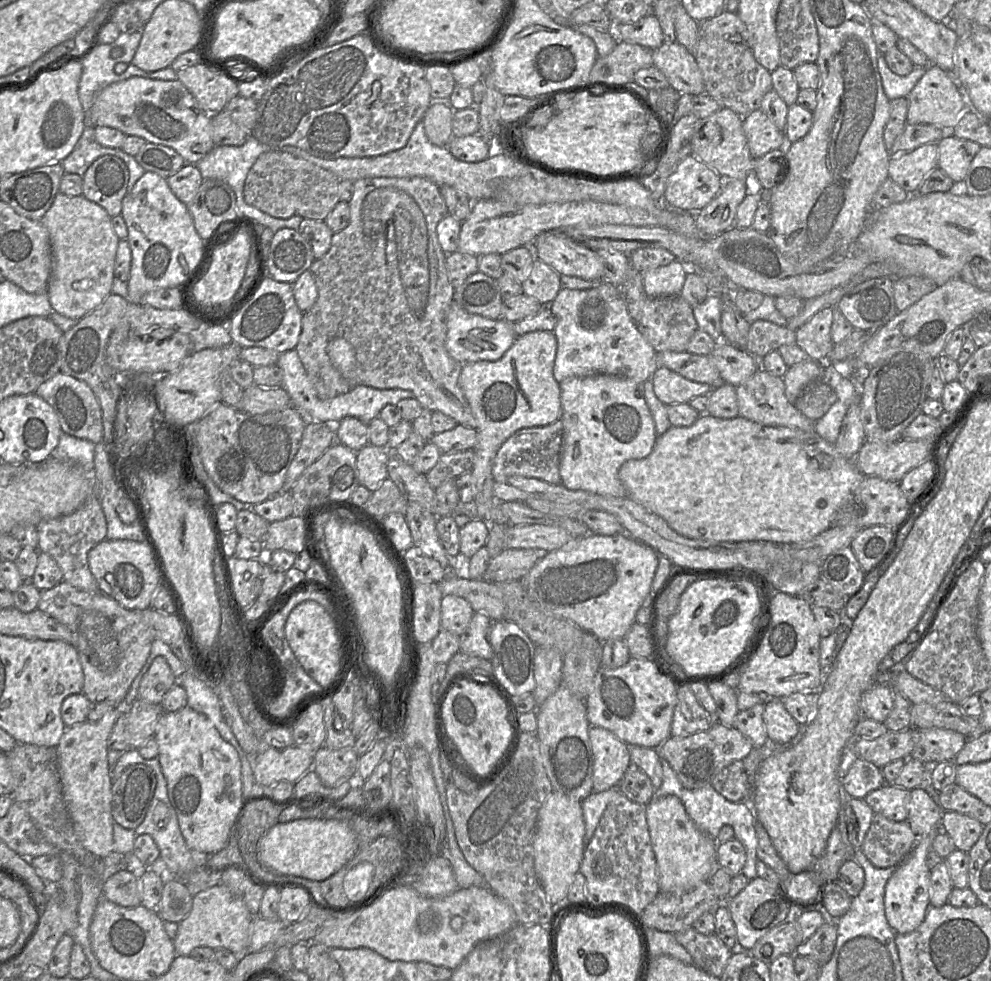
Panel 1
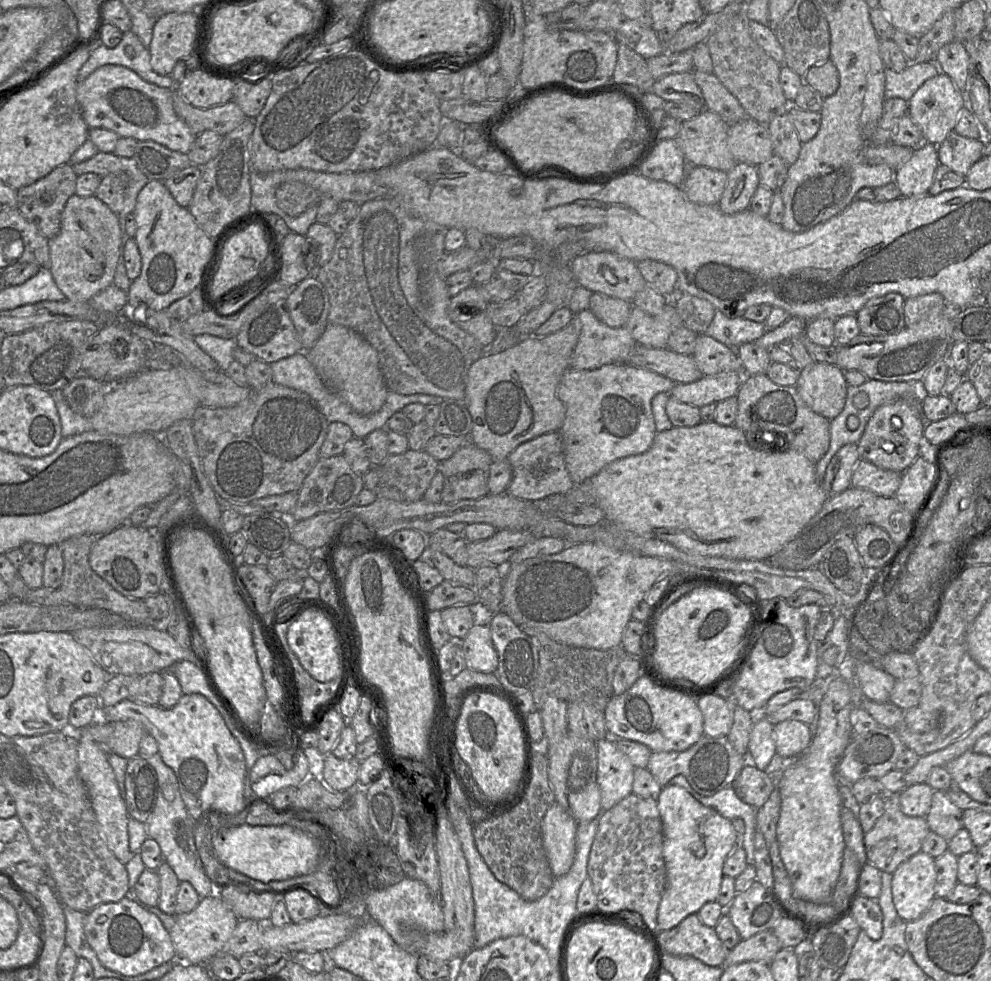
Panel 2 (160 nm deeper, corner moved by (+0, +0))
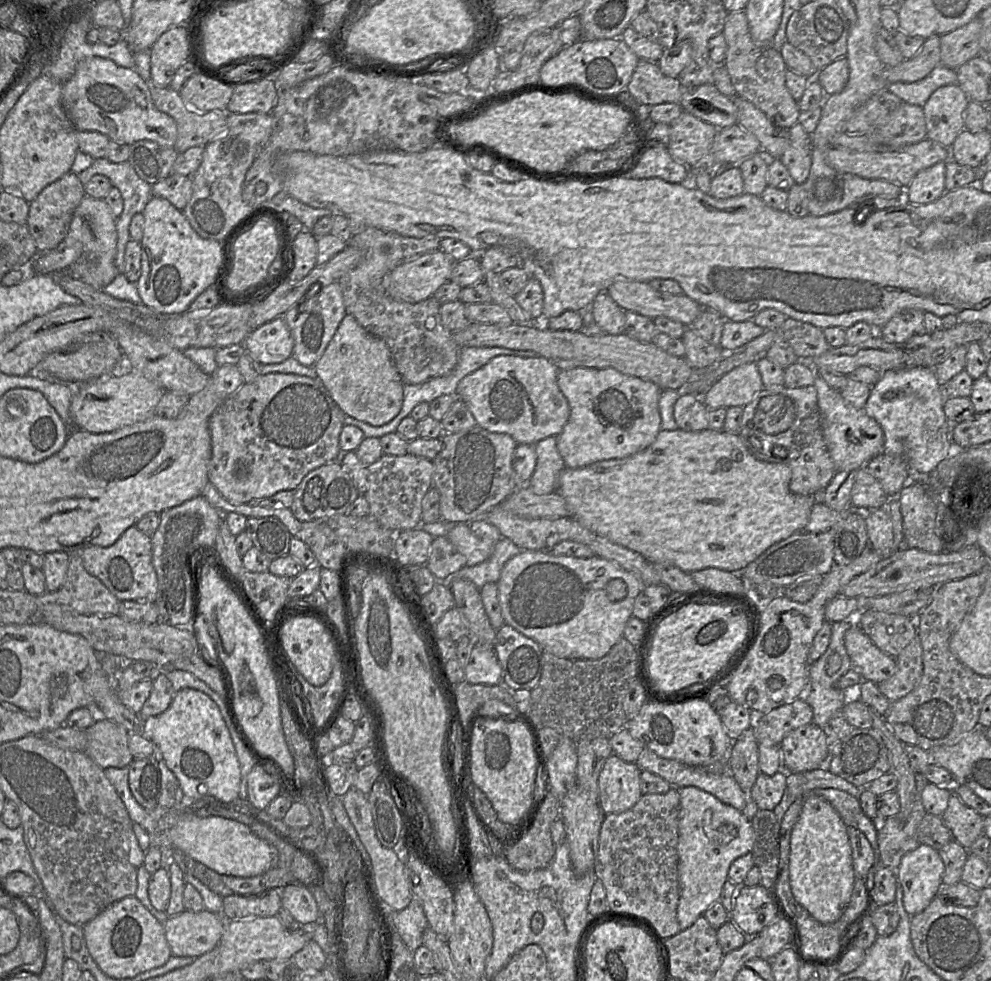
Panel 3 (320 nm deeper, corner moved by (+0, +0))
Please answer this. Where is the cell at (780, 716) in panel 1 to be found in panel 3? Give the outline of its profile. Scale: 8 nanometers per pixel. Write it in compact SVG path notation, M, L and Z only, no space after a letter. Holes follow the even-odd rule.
M810 723L790 731L779 747L783 762L793 773L811 771L829 760L832 738L823 728Z

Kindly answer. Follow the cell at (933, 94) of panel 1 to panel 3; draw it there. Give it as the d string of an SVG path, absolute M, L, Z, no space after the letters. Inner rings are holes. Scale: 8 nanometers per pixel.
M957 84L934 91L923 108L926 138L950 148L964 129L964 110L970 102Z

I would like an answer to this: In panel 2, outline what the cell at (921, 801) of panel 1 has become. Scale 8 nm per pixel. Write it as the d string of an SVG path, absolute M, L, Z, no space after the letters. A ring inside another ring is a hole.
M936 790L925 818L931 832L949 841L963 829L962 814L963 810L952 803L944 791Z

